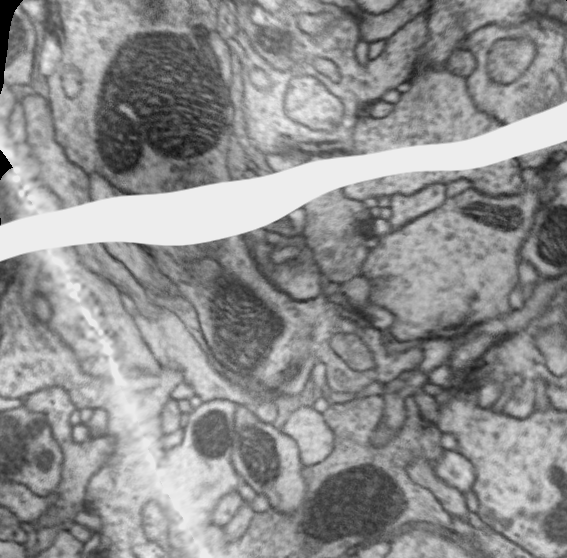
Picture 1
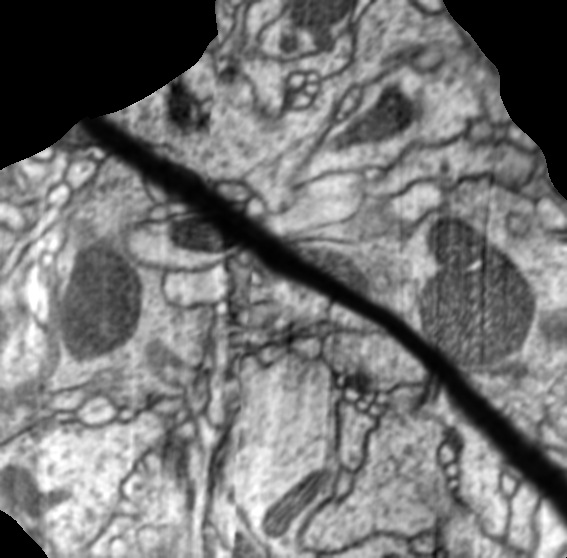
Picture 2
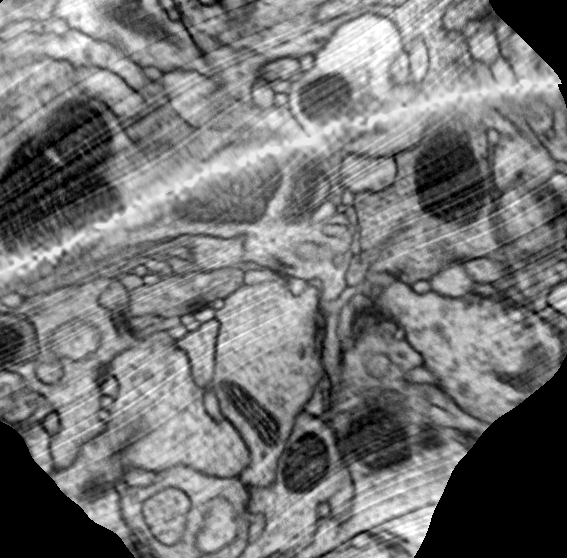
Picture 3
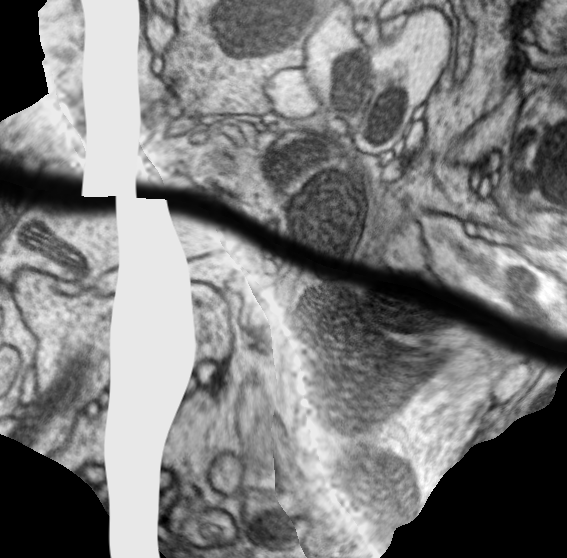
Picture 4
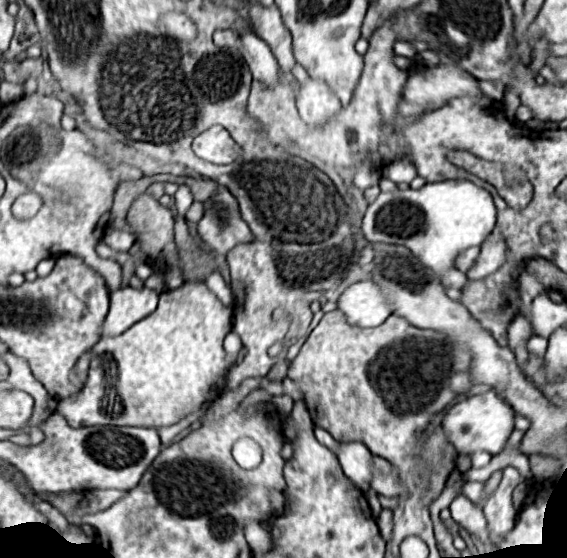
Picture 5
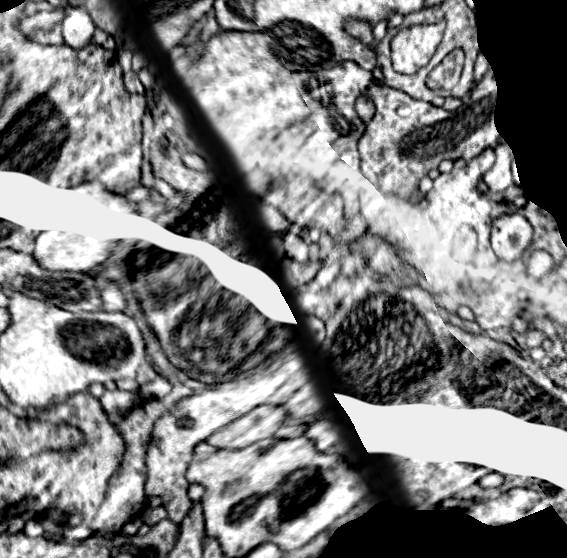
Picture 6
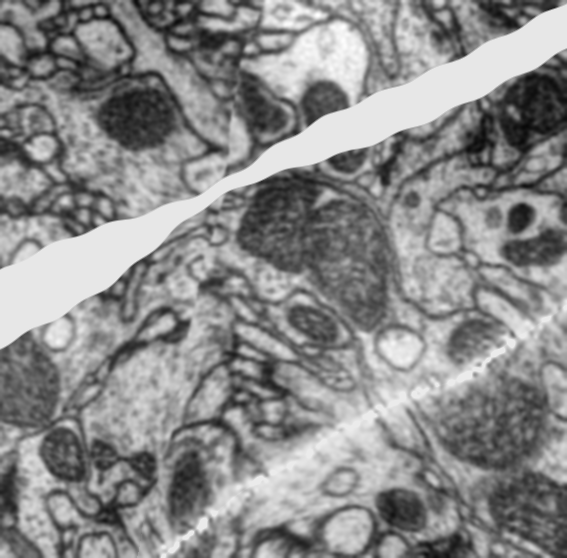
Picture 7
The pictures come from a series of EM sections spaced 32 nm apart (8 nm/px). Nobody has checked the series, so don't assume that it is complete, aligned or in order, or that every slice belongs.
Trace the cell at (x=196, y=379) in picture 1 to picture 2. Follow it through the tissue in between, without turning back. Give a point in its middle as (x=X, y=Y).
(x=329, y=200)

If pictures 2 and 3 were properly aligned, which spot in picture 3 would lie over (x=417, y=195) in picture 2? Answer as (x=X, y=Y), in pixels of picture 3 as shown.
(x=115, y=87)

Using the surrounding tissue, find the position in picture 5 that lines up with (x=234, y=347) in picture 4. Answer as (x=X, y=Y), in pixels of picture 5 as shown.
(x=77, y=250)

